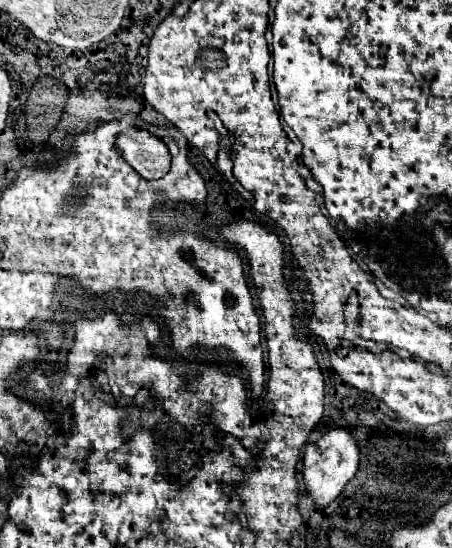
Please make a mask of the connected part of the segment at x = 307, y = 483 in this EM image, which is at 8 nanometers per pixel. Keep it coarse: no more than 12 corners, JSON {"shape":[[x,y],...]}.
{"shape":[[346,428],[306,446],[304,492],[326,508],[354,478],[358,444]]}

